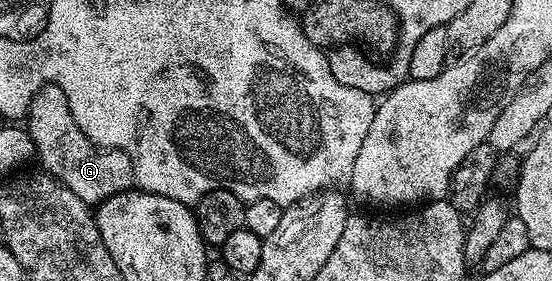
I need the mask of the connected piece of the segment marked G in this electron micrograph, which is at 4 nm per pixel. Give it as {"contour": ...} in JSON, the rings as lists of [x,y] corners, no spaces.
{"contour":[[[46,82],[32,97],[25,116],[25,126],[35,146],[35,159],[42,170],[58,183],[64,183],[77,193],[81,201],[98,205],[122,191],[135,187],[135,174],[129,157],[120,151],[99,147],[73,121],[69,113],[69,101],[56,83]]]}

